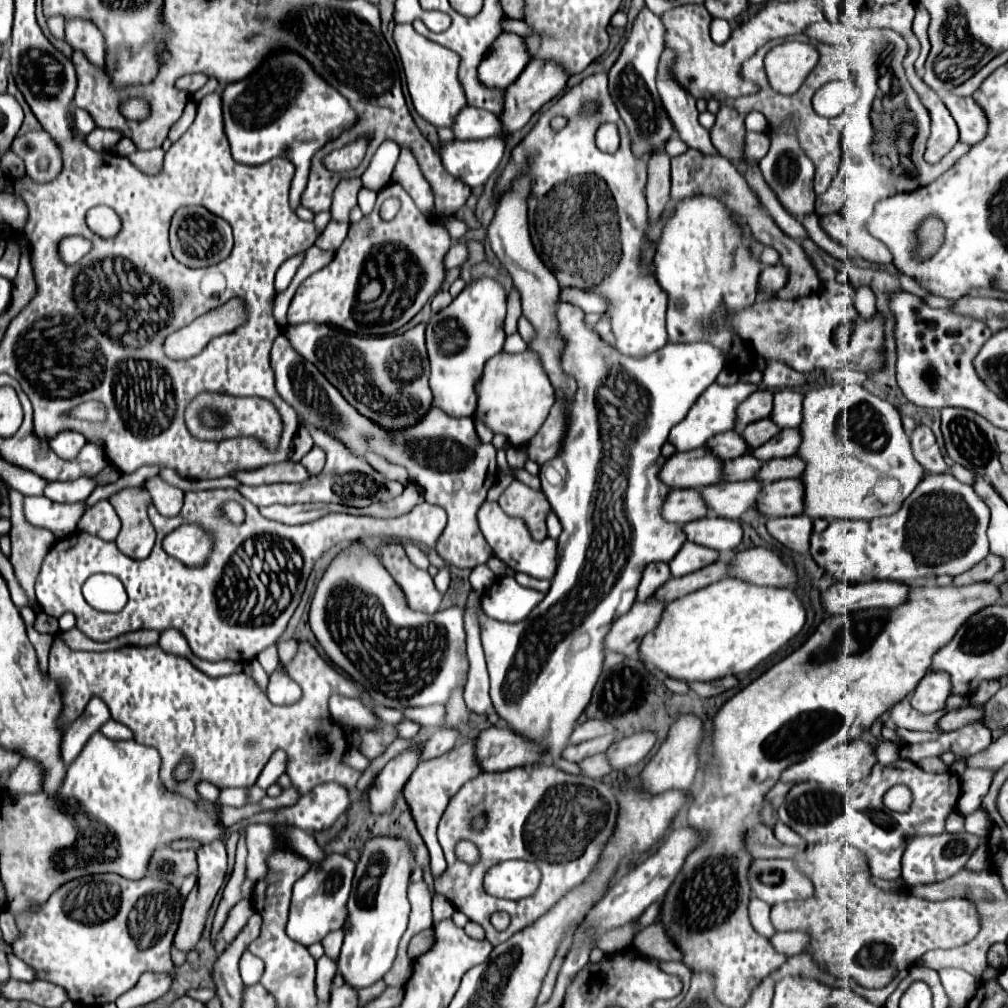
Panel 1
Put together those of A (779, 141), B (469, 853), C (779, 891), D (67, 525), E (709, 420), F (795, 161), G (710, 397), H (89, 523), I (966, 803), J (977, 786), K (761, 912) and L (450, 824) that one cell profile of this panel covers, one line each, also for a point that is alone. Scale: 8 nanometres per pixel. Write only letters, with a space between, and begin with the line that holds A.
A F
B
C
D
E G
H
I J
K
L

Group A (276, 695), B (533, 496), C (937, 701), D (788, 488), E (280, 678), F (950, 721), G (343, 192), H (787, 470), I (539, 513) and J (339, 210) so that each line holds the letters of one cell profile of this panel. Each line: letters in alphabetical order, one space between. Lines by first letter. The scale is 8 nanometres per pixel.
A E
B I
C
D
F
G J
H

